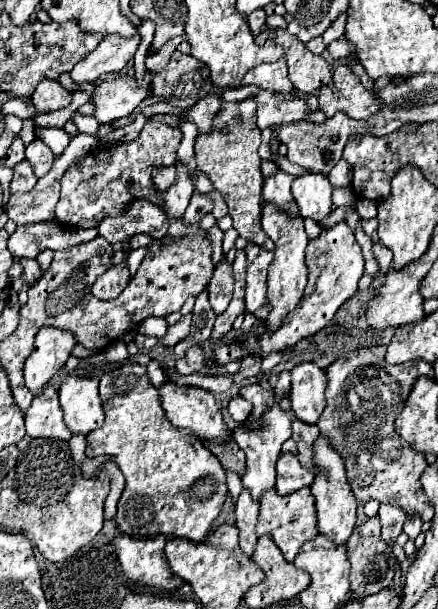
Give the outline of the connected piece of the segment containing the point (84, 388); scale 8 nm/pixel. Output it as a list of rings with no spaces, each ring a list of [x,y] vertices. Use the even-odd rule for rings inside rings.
[[[68,376],[60,386],[60,406],[64,424],[72,434],[88,436],[90,430],[100,428],[104,422],[96,378]]]

